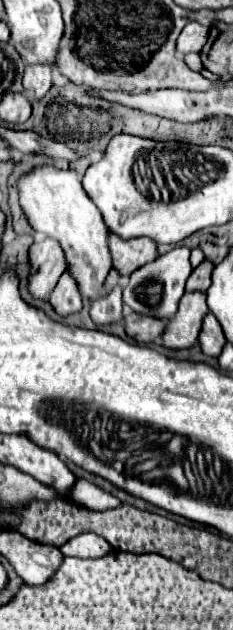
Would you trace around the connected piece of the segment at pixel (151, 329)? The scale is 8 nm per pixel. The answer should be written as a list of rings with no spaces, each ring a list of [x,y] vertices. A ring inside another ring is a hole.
[[[130,312],[128,316],[124,316],[124,322],[126,322],[128,336],[132,336],[136,342],[142,342],[142,344],[154,342],[166,328],[162,318],[142,316],[142,314],[136,314],[136,312]]]

